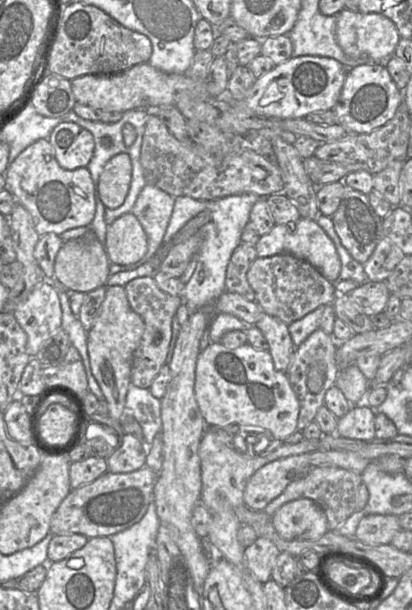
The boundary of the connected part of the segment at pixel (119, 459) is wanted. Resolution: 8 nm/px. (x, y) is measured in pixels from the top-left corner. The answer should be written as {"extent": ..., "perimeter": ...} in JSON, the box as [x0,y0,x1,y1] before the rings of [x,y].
{"extent":[108,434,148,473],"perimeter":[[[125,434],[120,448],[108,458],[109,471],[130,473],[146,466],[148,448],[133,435]]]}

